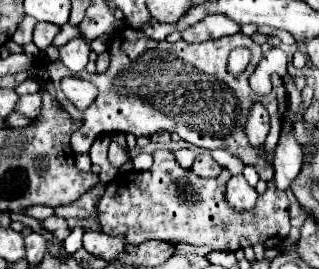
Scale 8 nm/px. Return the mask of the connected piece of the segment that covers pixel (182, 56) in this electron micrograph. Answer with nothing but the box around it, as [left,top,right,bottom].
[45,28,287,182]

